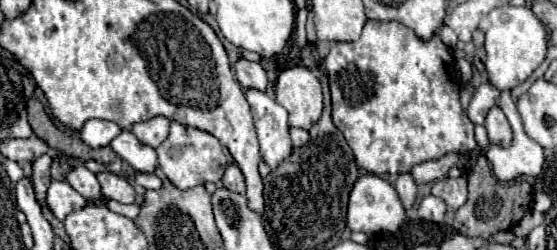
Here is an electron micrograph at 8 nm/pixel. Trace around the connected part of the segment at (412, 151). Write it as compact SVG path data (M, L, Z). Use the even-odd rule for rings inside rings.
M368 20L356 42L336 42L330 48L326 68L332 92L332 120L352 148L356 164L366 172L378 176L404 174L412 168L412 164L476 148L474 124L464 118L460 106L460 82L454 56L438 32L424 42L402 22Z

